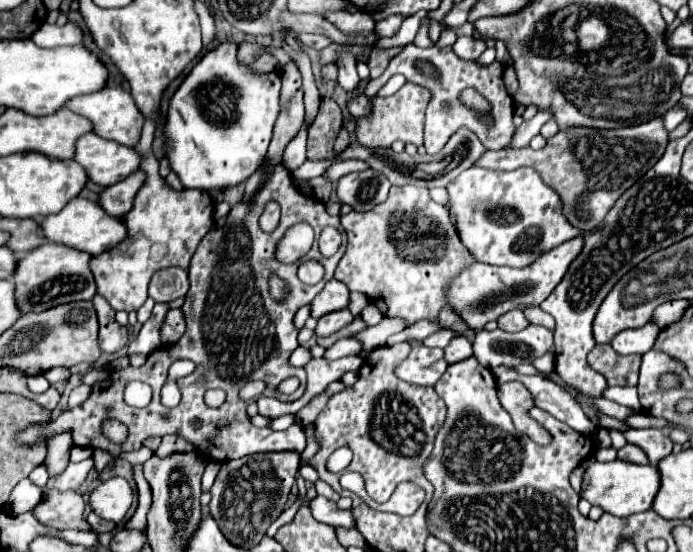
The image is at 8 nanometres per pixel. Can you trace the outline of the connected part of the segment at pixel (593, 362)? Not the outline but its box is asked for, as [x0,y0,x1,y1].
[588,344,642,386]

